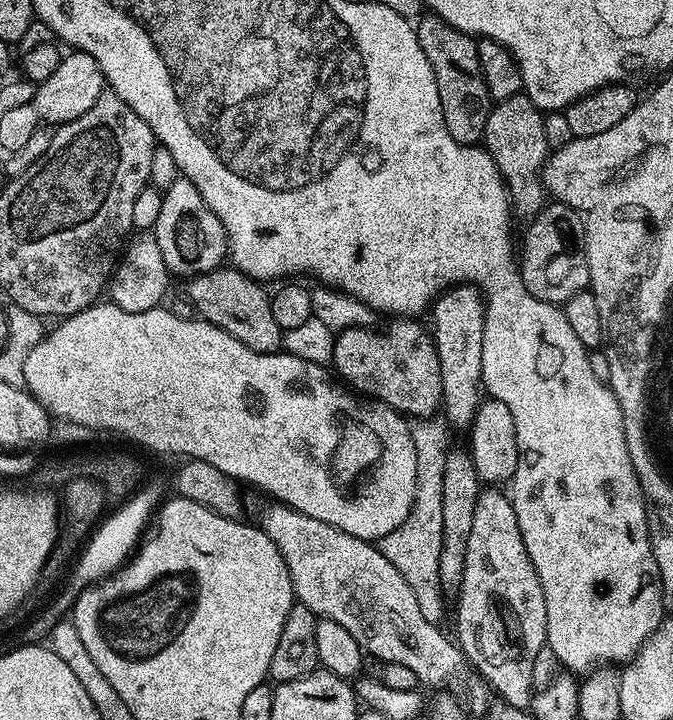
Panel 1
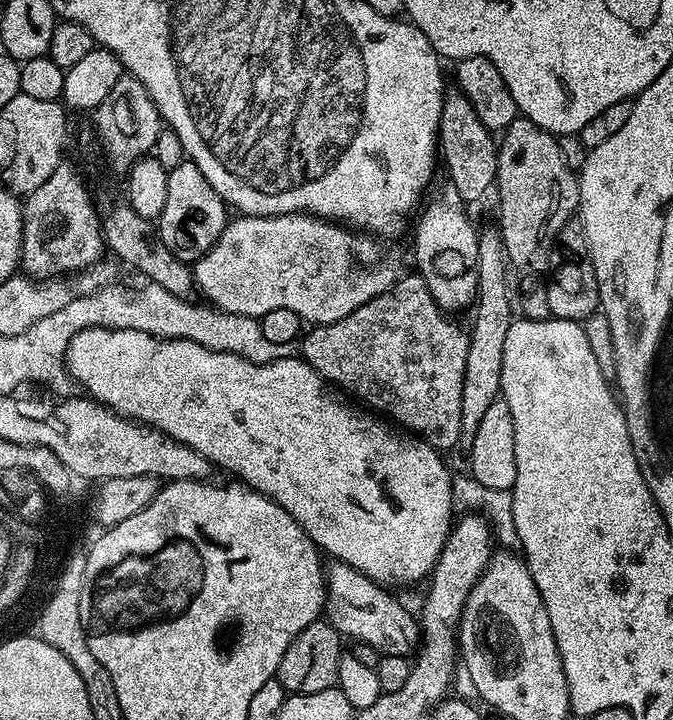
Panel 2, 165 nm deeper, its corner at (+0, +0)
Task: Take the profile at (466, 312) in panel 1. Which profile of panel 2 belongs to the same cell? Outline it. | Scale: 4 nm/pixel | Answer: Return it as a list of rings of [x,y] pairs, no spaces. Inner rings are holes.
[[[443,182],[436,188],[432,197],[429,195],[419,209],[420,221],[416,224],[416,268],[415,271],[426,282],[434,302],[449,314],[456,314],[459,308],[473,307],[478,286],[478,238],[477,225],[472,225],[468,217],[466,201],[458,194],[458,190],[450,182]]]

